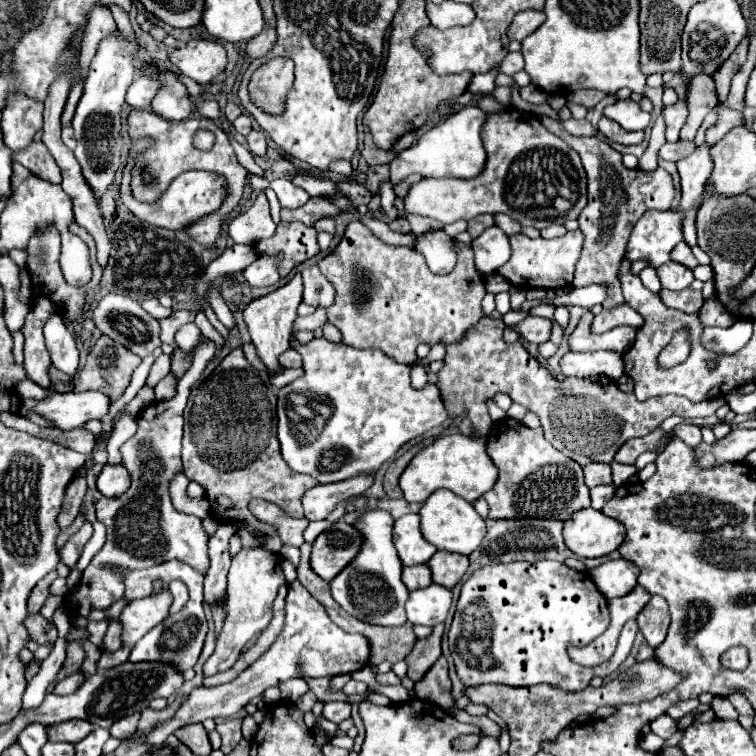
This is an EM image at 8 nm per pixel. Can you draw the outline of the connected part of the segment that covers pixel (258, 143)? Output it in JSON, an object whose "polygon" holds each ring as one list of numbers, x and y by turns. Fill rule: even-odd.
{"polygon":[[252,131,246,139,248,139,248,151,252,155,258,155,258,157,266,155,266,139,262,131]]}

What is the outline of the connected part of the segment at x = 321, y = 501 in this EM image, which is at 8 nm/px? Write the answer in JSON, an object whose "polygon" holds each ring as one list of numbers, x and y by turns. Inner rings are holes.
{"polygon":[[360,473,360,477,350,477,348,481,340,483,328,483,328,485,316,485,314,489,306,491,302,497,304,513,308,521,326,519,328,513,342,501,362,495,366,489,370,489,374,483,374,475]]}

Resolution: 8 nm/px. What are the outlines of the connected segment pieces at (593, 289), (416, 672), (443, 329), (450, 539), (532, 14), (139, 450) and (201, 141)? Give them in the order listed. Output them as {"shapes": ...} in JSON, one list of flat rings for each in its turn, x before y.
{"shapes":[[[590,285,586,289,574,289,570,295,558,297,554,301,550,301,554,307,556,305,580,305,584,309,592,309,598,303,604,303,606,299,606,287,602,285]],[[440,623,432,629,432,635,428,639,418,639,416,645,412,647,412,653,408,653,408,657,404,659,408,663,408,677,412,681,420,681,420,677,424,677,424,673,442,655,442,651,440,651,442,633,444,633,444,625]],[[348,223,348,225,346,225,346,231,344,231,344,237,342,237,340,243,336,245,336,249,334,249,332,253,328,253,326,257,322,257,322,259,318,261,318,267,320,267,320,271,324,273,324,277,328,277,328,281,332,281,332,285,334,285,334,289,336,289,336,301,334,301,332,307,328,307,326,311,328,311,328,317,332,319,332,323,340,329,340,333,342,333,342,343,346,343,346,345,350,345,350,347,356,347,356,349,380,349,380,351,384,351,388,357,396,359,398,363,406,363,406,365,416,363,418,360,418,357,416,357,416,347,418,347,420,343,430,343,430,345,434,345,434,343,438,343,438,341,442,341,442,343,452,343,452,341,456,341,458,337,462,337,468,327,476,325,478,319,482,317,482,311,480,311,480,309,482,309,481,303,486,291,484,291,482,275,480,275,480,273,476,271,476,267,474,267,474,253,472,253,472,249,462,249,462,251,460,251,458,265,452,269,452,273,448,273,448,275,434,275,434,273,428,269,424,257,422,257,418,251,408,249,408,247,392,247,392,245,386,245,386,243,378,241,362,223]],[[438,489,434,491,420,507,420,519,422,519,422,533,428,543,432,543,436,549,460,553,460,555,470,555,480,541,486,535,486,523,484,519,474,511,472,503,464,501,462,497,454,495,452,491]],[[522,11,514,17,512,25,508,27,508,39,510,41,524,41,530,33,534,33,536,27,544,23,546,15,542,11]],[[206,341,196,349,194,363,182,377,176,397,170,401,156,401,154,405,146,407,138,417,136,435,120,447,124,467,132,475,132,485,124,495,114,499,102,497,96,503,96,517,106,525,108,535,104,547,92,557,90,565,82,573,78,589,72,595,66,595,66,605,70,611,88,617,92,609,106,609,124,595,124,577,112,567,136,571,170,559,180,559,200,573,208,571,208,537,202,529,202,521,174,509,168,493,168,479,182,469,184,407,190,389,198,384,208,361,214,357,214,351,216,345,212,341]],[[200,130,194,136,193,145,197,149,208,150,214,144,214,134,208,130]]]}

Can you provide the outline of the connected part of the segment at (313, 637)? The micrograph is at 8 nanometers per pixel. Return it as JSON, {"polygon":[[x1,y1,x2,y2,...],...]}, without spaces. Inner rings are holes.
{"polygon":[[300,581,288,585,288,597,286,597,286,623,278,639,272,643,272,647,246,671,242,671,234,681,218,687,198,687,190,693,190,697,180,705,176,711,176,717,158,725,150,735,150,745,162,745,170,733,180,729,182,725,190,723,202,723,204,719,216,719,216,717,230,717,236,711,240,711,250,699,260,697,268,687,280,685,286,679,292,677,308,677,306,673,318,673,314,677,334,677,340,673,352,673,362,667,366,667,370,655,370,645,364,635,350,635,344,633,338,625,330,621,324,607,300,585]]}

